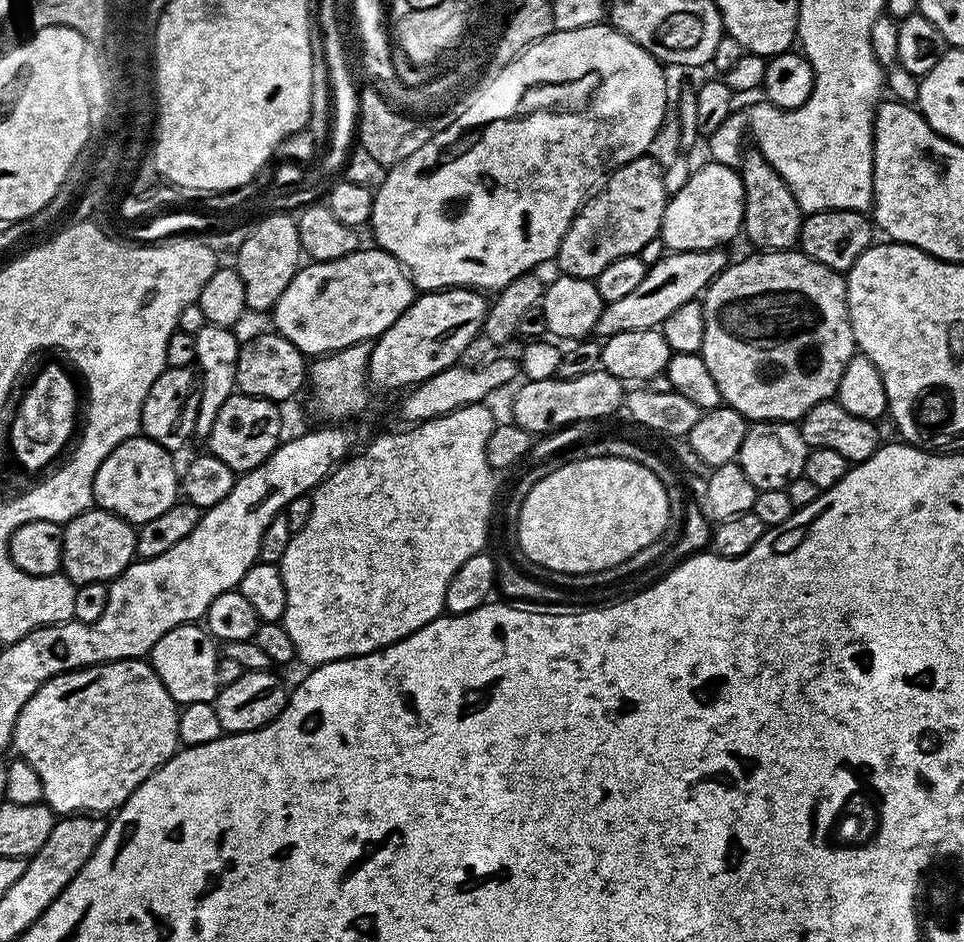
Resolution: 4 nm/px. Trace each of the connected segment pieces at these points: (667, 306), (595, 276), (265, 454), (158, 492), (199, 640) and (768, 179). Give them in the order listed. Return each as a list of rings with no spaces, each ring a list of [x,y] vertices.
[[[672,256],[664,258],[649,271],[646,282],[626,302],[611,305],[608,310],[606,328],[608,332],[620,330],[638,330],[654,328],[668,319],[686,302],[697,299],[701,295],[700,287],[712,276],[713,257],[710,256]]]
[[[645,158],[615,172],[585,203],[574,218],[562,246],[556,251],[554,265],[566,280],[598,282],[617,262],[635,260],[646,242],[658,236],[669,194],[663,185],[661,165]]]
[[[241,396],[230,398],[226,406],[222,406],[222,415],[218,418],[218,426],[214,426],[211,455],[215,459],[226,462],[230,470],[237,474],[256,472],[266,466],[281,451],[284,440],[284,412],[277,401],[257,396]]]
[[[139,434],[127,436],[118,446],[107,449],[100,456],[96,464],[96,472],[92,476],[91,507],[99,512],[110,514],[129,526],[139,526],[158,518],[166,510],[170,510],[177,503],[176,495],[182,492],[182,476],[176,469],[177,457],[162,446],[154,446],[154,442],[145,440]]]
[[[200,626],[170,630],[170,634],[166,634],[166,638],[162,638],[162,642],[156,647],[154,667],[162,682],[166,682],[166,690],[170,690],[177,705],[187,706],[194,703],[215,705],[226,687],[222,678],[220,655],[218,650],[214,650],[212,636],[205,632]]]
[[[749,163],[742,173],[746,190],[746,222],[744,236],[746,244],[756,254],[778,254],[779,252],[801,251],[804,243],[804,225],[808,223],[809,213],[794,198],[794,194],[764,164]]]

